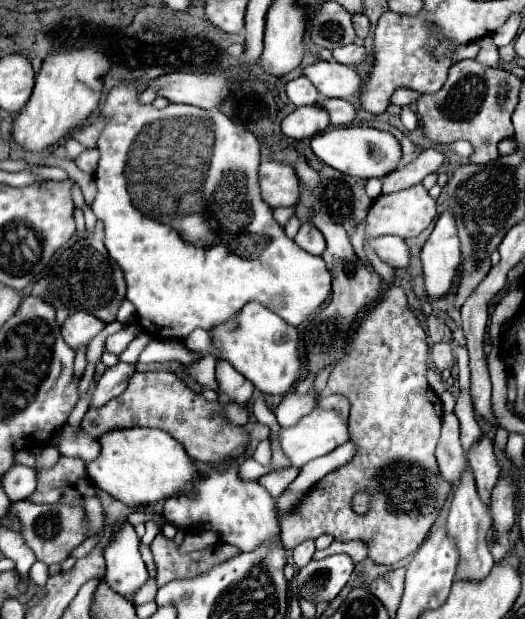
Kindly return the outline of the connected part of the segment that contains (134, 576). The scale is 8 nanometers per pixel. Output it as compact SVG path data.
M129 522L117 530L105 552L105 560L107 584L121 596L133 596L149 580L147 568L139 554L139 538Z

